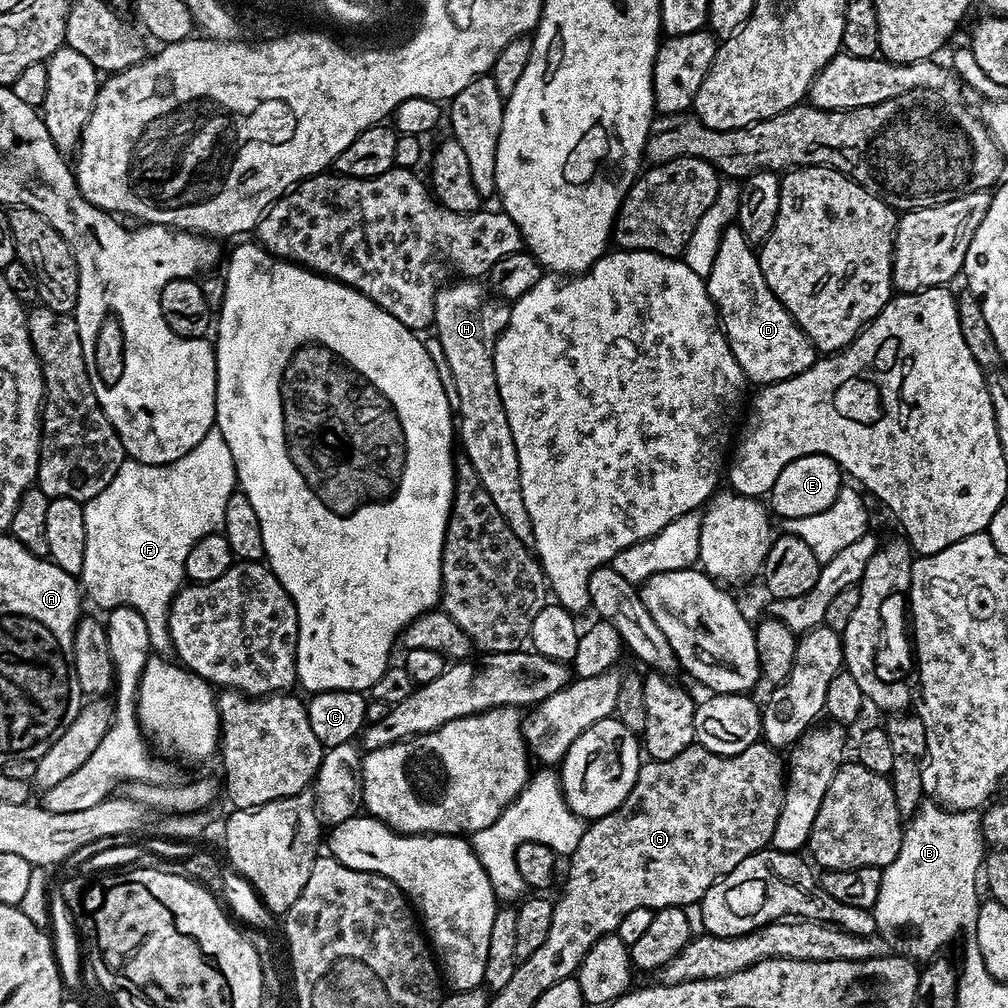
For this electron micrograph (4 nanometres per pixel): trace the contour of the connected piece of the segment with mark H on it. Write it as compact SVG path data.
M460 278L455 282L457 284L445 283L437 292L432 324L434 335L438 342L442 342L446 372L452 375L451 387L458 401L458 444L464 447L463 455L473 464L482 486L507 525L524 544L531 545L532 523L530 514L526 514L526 502L522 502L518 454L514 450L510 422L506 422L506 410L498 394L492 361L496 340L508 324L509 305L496 298L488 300L489 289L485 285L484 289L480 285L483 283L475 279Z

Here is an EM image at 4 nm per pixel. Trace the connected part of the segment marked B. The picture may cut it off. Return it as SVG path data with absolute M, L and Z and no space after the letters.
M925 802L921 804L920 809L916 811L916 813L911 816L911 818L903 825L903 830L904 830L904 837L902 838L902 846L898 850L898 858L894 858L894 862L890 862L887 864L885 868L882 869L882 886L878 890L878 898L874 902L874 906L872 907L871 914L876 919L876 926L877 929L880 930L888 930L884 928L913 928L914 931L916 931L916 940L918 943L921 944L922 947L924 948L940 948L943 946L943 944L948 944L951 942L952 939L955 938L956 935L959 934L959 932L964 932L967 930L972 930L975 929L976 927L976 919L978 918L978 910L980 909L981 906L981 901L979 899L976 900L976 876L978 880L978 873L981 871L983 862L984 862L984 857L986 855L986 845L984 843L984 836L980 832L980 816L977 815L975 811L970 811L970 812L954 812L951 811L943 806L941 806L939 803L936 802Z

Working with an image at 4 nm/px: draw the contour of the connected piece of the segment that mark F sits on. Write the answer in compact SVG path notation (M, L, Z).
M214 426L190 450L190 454L182 454L169 464L143 464L131 458L125 458L122 466L118 466L118 474L110 478L110 486L102 490L94 498L83 501L86 518L86 558L82 562L78 580L83 591L103 610L111 610L118 606L130 606L146 618L146 630L150 630L152 652L168 654L172 652L172 639L168 633L168 607L176 597L186 577L186 554L194 550L194 546L206 534L223 529L226 517L226 504L237 491L236 467L230 454L230 446L226 446L226 438Z

